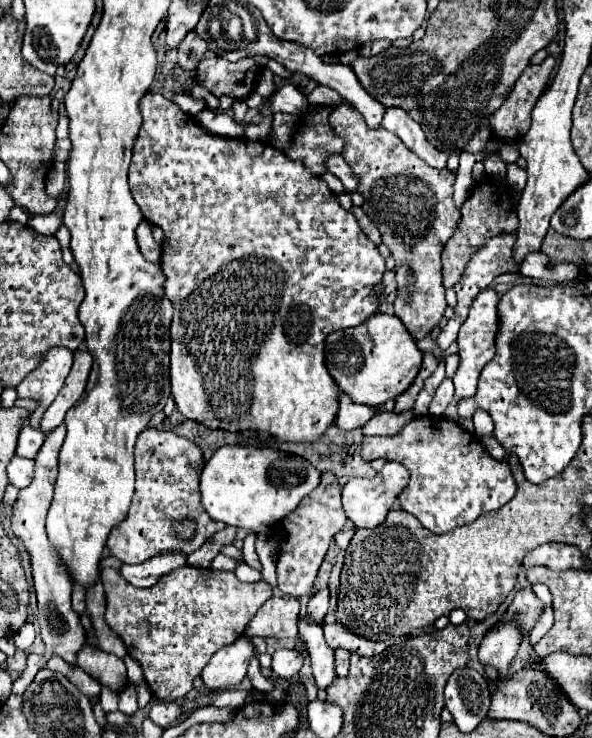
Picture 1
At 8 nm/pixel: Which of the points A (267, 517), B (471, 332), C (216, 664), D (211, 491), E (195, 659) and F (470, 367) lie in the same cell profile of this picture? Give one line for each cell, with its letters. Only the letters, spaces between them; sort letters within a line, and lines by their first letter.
A D
B F
C
E

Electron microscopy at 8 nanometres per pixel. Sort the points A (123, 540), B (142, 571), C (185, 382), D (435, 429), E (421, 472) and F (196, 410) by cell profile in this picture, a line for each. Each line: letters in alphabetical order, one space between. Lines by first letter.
A
B
C F
D E

